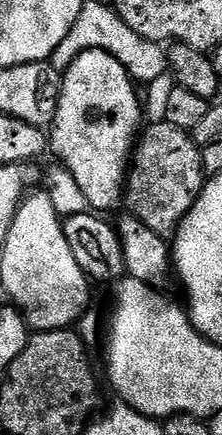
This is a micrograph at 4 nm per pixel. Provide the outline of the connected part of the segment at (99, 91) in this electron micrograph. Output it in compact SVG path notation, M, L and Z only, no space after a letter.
M100 48L80 53L62 75L62 92L48 139L52 144L52 151L62 158L59 159L61 166L70 170L72 177L76 177L76 185L80 185L87 204L98 213L107 213L117 203L119 206L124 199L126 176L136 136L140 131L138 122L142 119L142 107L138 104L138 95L134 88L136 83L124 65Z

